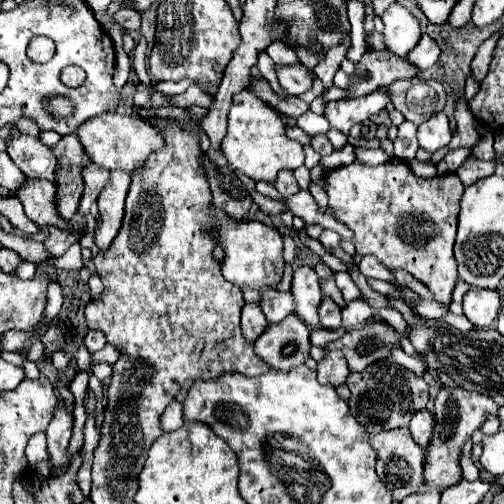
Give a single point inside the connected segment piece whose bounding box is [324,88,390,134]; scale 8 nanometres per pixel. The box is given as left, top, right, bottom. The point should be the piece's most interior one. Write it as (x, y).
(343, 114)

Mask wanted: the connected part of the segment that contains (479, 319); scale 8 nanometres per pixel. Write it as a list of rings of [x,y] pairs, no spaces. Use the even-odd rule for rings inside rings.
[[[470,288],[464,296],[464,316],[476,328],[490,328],[500,312],[500,296],[496,290]]]

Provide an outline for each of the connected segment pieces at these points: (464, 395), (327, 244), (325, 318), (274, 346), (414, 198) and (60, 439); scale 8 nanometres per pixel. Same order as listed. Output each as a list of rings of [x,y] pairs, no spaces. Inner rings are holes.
[[[440,388],[436,396],[436,426],[434,426],[434,444],[430,444],[430,452],[426,452],[426,486],[432,488],[448,488],[460,480],[460,452],[472,432],[478,430],[486,418],[486,414],[496,414],[498,406],[488,396],[478,392],[468,392],[464,388]]]
[[[324,230],[318,240],[320,240],[320,244],[322,244],[326,250],[340,248],[340,236],[338,236],[336,232],[332,232],[332,230]]]
[[[328,296],[322,298],[322,304],[318,308],[318,314],[320,314],[320,326],[322,328],[326,328],[326,330],[340,328],[340,324],[342,324],[340,306],[332,298],[328,298]]]
[[[292,312],[278,324],[268,324],[264,334],[254,342],[256,354],[276,370],[288,370],[310,358],[310,332]]]
[[[398,158],[380,166],[352,162],[350,166],[334,168],[326,174],[324,186],[334,216],[356,234],[356,252],[360,256],[376,256],[386,268],[410,272],[434,292],[434,298],[440,304],[450,304],[458,280],[452,248],[464,188],[466,186],[456,174],[418,178],[408,164]],[[422,224],[428,224],[428,232],[418,232]]]
[[[58,400],[54,418],[46,430],[48,436],[48,452],[50,452],[50,464],[54,468],[62,466],[68,462],[68,442],[72,436],[72,426],[74,426],[74,414],[68,410],[64,400]]]

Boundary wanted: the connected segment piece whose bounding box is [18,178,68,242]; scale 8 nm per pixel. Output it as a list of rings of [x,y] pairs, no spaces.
[[[26,180],[26,188],[18,192],[18,200],[24,206],[26,216],[40,228],[36,234],[28,236],[34,242],[44,242],[48,238],[48,228],[56,226],[66,230],[68,222],[60,216],[56,208],[56,186],[48,180]]]

